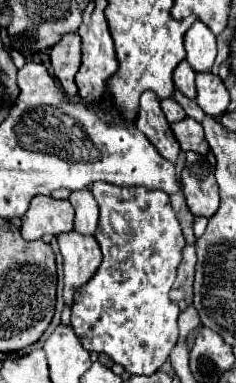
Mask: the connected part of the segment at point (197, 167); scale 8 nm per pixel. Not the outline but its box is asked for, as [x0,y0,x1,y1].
[183,153,219,217]

